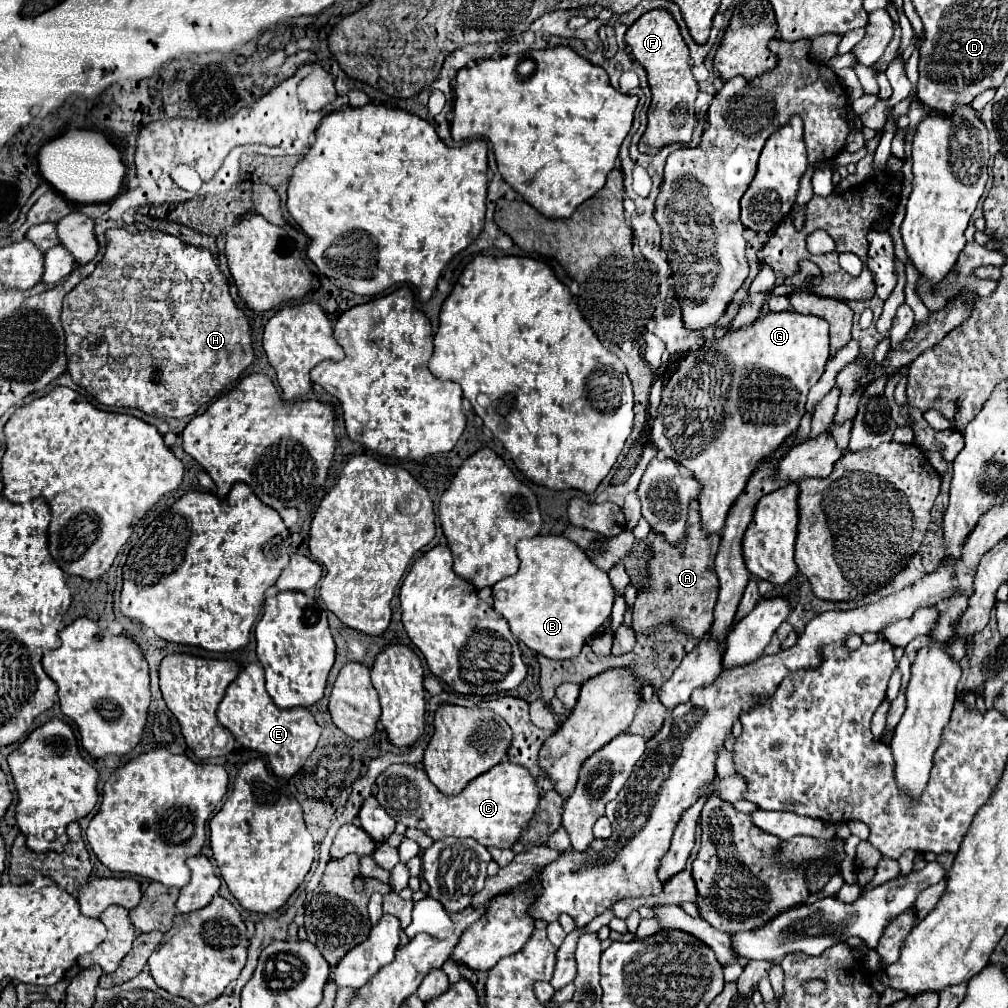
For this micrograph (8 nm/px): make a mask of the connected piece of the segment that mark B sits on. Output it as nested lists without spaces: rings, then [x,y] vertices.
[[[563,535],[521,539],[515,549],[521,561],[519,571],[495,583],[493,609],[507,619],[511,633],[531,651],[549,659],[577,657],[583,645],[597,635],[611,617],[615,589],[609,575],[593,565],[591,559]]]

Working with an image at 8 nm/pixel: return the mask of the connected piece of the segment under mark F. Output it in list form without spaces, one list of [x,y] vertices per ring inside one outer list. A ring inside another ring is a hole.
[[[649,11],[629,27],[629,31],[625,33],[625,43],[629,45],[633,59],[645,69],[651,89],[647,129],[639,141],[639,151],[647,153],[649,149],[661,149],[673,143],[687,145],[697,125],[695,99],[699,93],[699,85],[693,79],[689,67],[689,49],[679,33],[675,19],[667,11]]]

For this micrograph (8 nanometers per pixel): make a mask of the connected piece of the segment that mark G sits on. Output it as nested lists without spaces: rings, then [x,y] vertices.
[[[795,311],[767,313],[763,319],[757,319],[747,327],[727,331],[723,339],[705,341],[697,351],[683,357],[677,371],[663,387],[659,415],[653,421],[651,437],[657,449],[693,471],[695,479],[701,481],[703,491],[699,495],[699,513],[705,531],[719,533],[723,529],[731,503],[735,503],[747,485],[757,463],[767,459],[767,455],[773,455],[773,451],[777,451],[793,431],[797,431],[799,421],[805,415],[807,393],[823,375],[827,359],[827,321]]]

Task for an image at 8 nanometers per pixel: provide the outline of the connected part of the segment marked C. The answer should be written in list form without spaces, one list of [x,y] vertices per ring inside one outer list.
[[[501,761],[491,771],[479,775],[479,779],[473,779],[457,797],[447,797],[441,791],[437,791],[431,781],[427,779],[423,769],[417,769],[415,765],[391,765],[377,777],[377,801],[381,807],[395,819],[401,821],[405,827],[417,827],[425,831],[433,841],[445,839],[445,837],[473,837],[483,847],[499,847],[499,849],[511,849],[521,831],[527,829],[529,821],[533,819],[537,805],[539,805],[539,789],[533,779],[533,775],[517,763]]]

